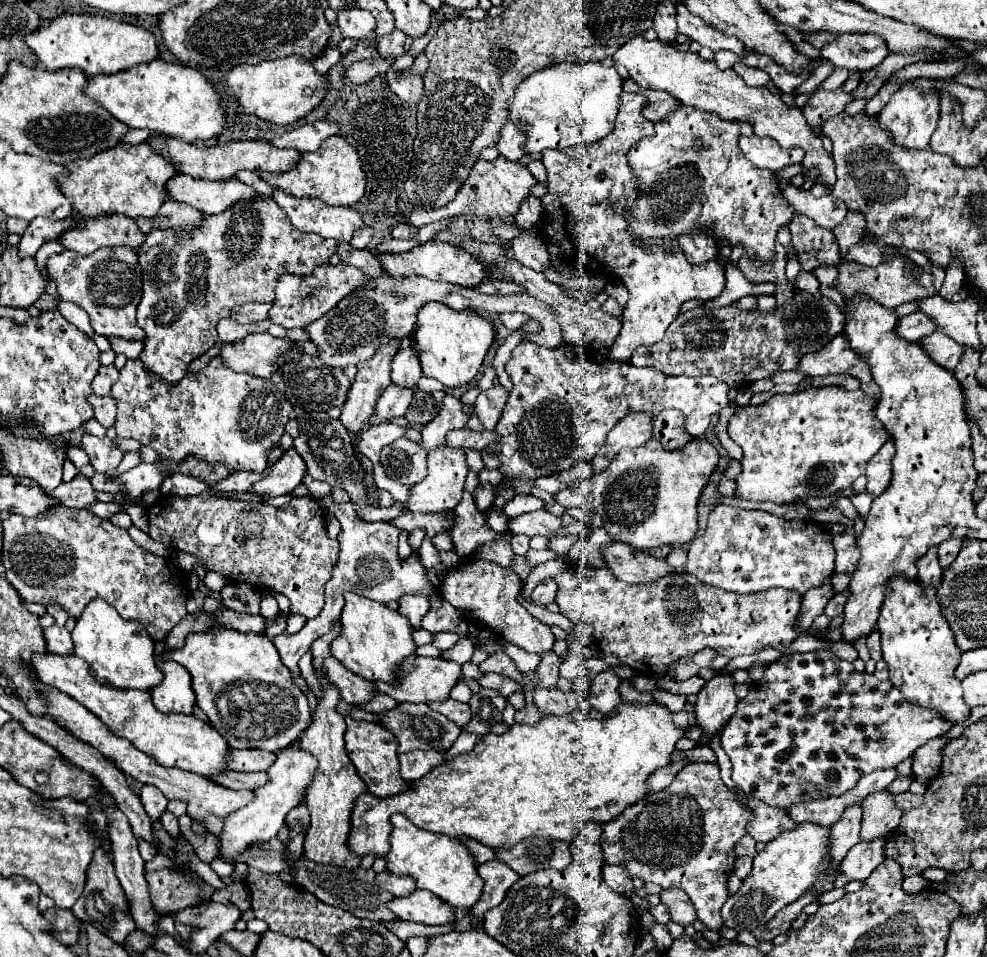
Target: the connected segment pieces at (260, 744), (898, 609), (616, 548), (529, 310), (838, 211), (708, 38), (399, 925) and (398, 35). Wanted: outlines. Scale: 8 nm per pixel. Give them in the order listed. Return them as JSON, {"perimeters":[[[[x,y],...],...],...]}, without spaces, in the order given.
{"perimeters":[[[[219,627],[209,635],[187,635],[181,649],[165,651],[161,659],[173,659],[191,673],[197,705],[229,747],[285,749],[309,725],[307,695],[293,683],[291,671],[281,663],[277,647],[265,635]]],[[[897,575],[897,579],[895,577],[889,579],[891,593],[885,597],[881,615],[877,621],[877,629],[881,633],[881,645],[883,645],[883,659],[889,665],[889,681],[893,683],[893,687],[897,687],[905,695],[905,699],[909,699],[909,703],[917,707],[925,707],[925,709],[935,709],[941,715],[945,715],[945,719],[949,719],[949,723],[953,725],[965,725],[969,721],[971,709],[963,701],[961,679],[955,677],[955,669],[959,665],[963,651],[957,647],[953,639],[953,631],[947,619],[941,615],[935,589],[929,587],[921,591],[921,587],[917,585],[919,585],[917,581],[907,581],[903,575]]],[[[613,541],[601,551],[607,569],[625,583],[651,583],[673,571],[665,561],[659,561],[645,551],[637,551],[627,543]]],[[[421,277],[369,279],[369,287],[361,287],[361,291],[357,291],[357,295],[349,295],[347,299],[341,299],[341,303],[337,307],[333,307],[333,311],[329,311],[329,315],[323,315],[321,319],[317,319],[317,323],[309,325],[305,331],[309,335],[309,341],[315,343],[317,359],[321,359],[323,365],[345,369],[349,365],[359,365],[365,359],[371,359],[373,351],[377,351],[377,347],[381,347],[381,343],[389,343],[389,339],[407,337],[415,329],[417,311],[429,301],[441,301],[455,311],[469,309],[473,313],[501,315],[507,311],[521,311],[521,313],[531,315],[541,325],[545,325],[543,341],[535,341],[537,345],[545,345],[545,347],[553,349],[553,347],[559,347],[563,341],[561,327],[557,327],[553,311],[549,311],[549,307],[545,303],[537,301],[535,297],[529,297],[529,295],[483,295],[477,289],[467,289],[467,287],[459,287],[453,283],[431,281],[431,279],[421,279]]],[[[779,183],[779,187],[781,187],[785,199],[795,207],[797,213],[811,217],[823,229],[833,229],[835,221],[841,221],[847,215],[845,203],[841,199],[833,197],[831,193],[823,195],[823,197],[813,197],[811,191],[799,189],[791,183]]],[[[681,3],[677,7],[677,25],[679,25],[679,33],[689,35],[693,41],[701,43],[703,47],[709,47],[711,51],[721,51],[721,49],[729,49],[737,55],[745,53],[745,45],[737,39],[737,37],[727,37],[719,31],[715,31],[711,25],[707,25],[701,17],[689,13],[689,9]]],[[[393,921],[393,923],[383,923],[383,927],[389,927],[389,931],[393,931],[393,935],[397,935],[401,941],[407,941],[409,937],[435,937],[441,933],[449,933],[453,931],[455,922],[440,925],[440,926],[427,926],[421,923],[407,923],[407,921]]],[[[395,29],[391,35],[383,37],[383,39],[377,43],[379,57],[383,57],[383,59],[391,59],[391,57],[397,59],[397,57],[401,57],[401,55],[405,53],[403,45],[405,45],[405,35],[403,35],[399,29]]]]}

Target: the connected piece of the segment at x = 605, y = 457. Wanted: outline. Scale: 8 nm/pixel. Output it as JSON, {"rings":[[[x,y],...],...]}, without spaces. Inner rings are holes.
{"rings":[[[633,413],[633,415],[627,415],[625,419],[621,419],[621,423],[617,423],[617,427],[613,427],[613,431],[607,435],[605,447],[601,447],[601,451],[593,457],[593,461],[591,461],[593,473],[605,471],[621,449],[645,445],[651,439],[651,429],[653,427],[651,427],[649,415]]]}

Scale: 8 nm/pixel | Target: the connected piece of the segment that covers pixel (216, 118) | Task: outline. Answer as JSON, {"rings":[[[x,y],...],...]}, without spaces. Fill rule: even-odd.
{"rings":[[[155,59],[129,71],[119,71],[117,75],[93,75],[85,85],[85,93],[131,129],[149,129],[187,143],[211,139],[225,127],[225,115],[217,91],[197,69],[181,63]]]}

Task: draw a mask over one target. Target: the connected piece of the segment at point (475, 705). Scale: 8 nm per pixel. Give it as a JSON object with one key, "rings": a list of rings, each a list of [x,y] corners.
{"rings":[[[481,689],[471,697],[469,705],[477,721],[471,721],[469,727],[463,727],[463,731],[473,735],[487,735],[495,723],[501,723],[507,699],[493,689]]]}

